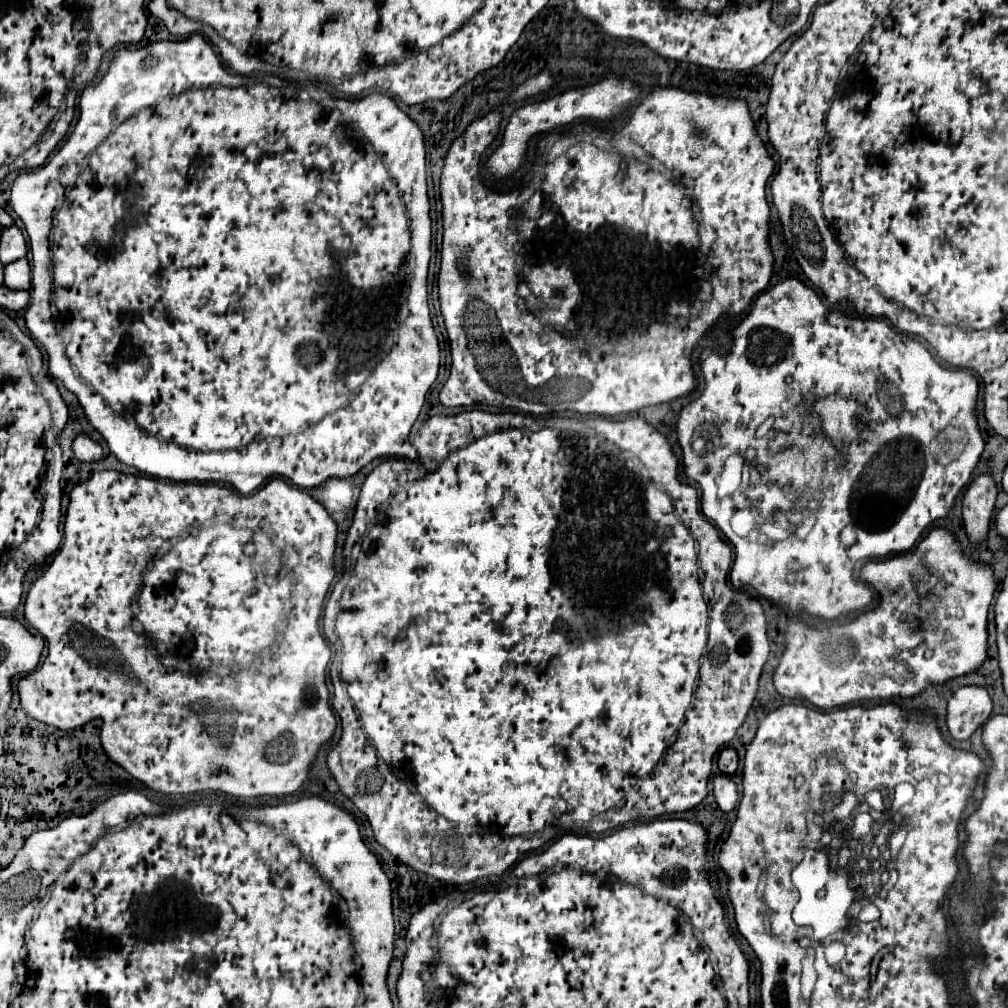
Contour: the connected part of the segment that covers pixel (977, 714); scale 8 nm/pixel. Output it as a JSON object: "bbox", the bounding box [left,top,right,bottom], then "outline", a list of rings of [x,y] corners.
{"bbox":[947,685,993,739],"outline":[[[969,685],[953,693],[947,705],[947,727],[953,739],[969,739],[993,713],[993,699],[985,687]]]}

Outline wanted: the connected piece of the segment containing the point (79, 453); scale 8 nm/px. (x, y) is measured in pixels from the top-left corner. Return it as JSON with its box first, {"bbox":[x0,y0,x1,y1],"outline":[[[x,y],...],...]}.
{"bbox":[73,435,103,462],"outline":[[[77,435],[73,441],[73,453],[81,462],[98,462],[103,457],[103,449],[87,435]]]}

